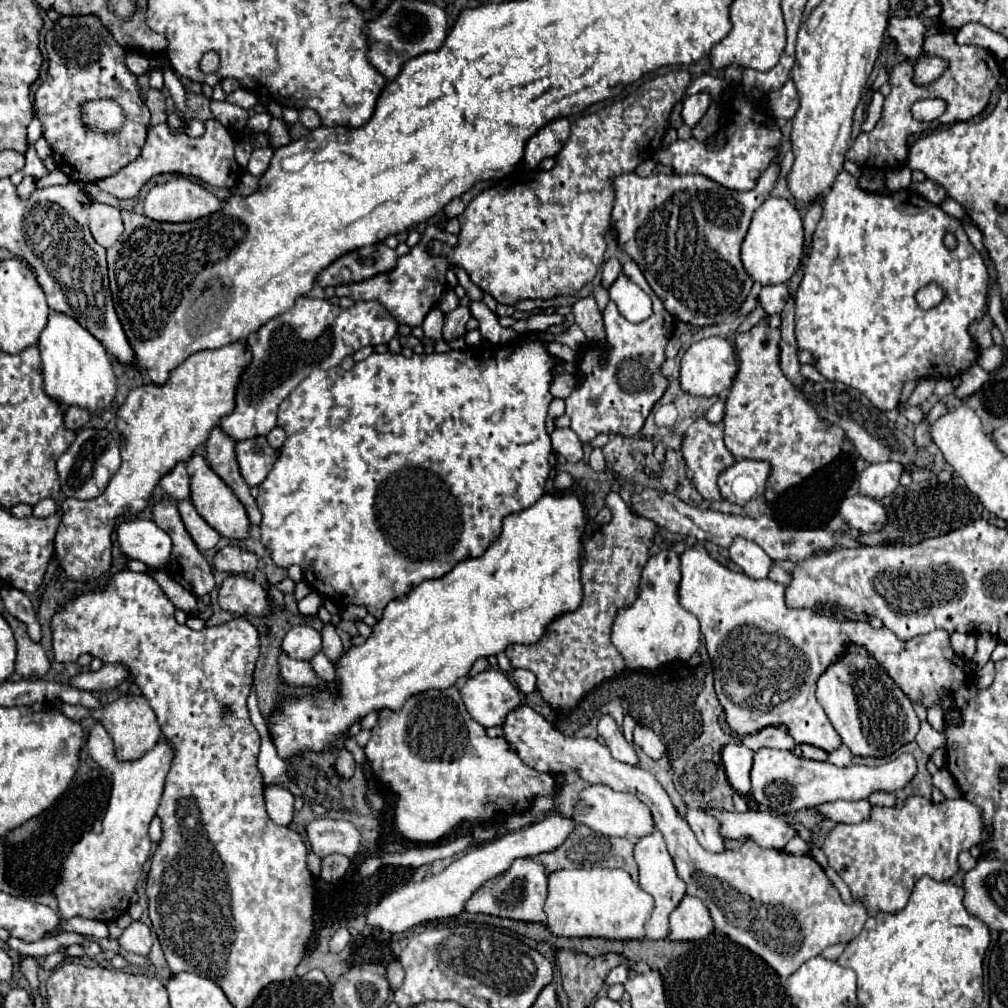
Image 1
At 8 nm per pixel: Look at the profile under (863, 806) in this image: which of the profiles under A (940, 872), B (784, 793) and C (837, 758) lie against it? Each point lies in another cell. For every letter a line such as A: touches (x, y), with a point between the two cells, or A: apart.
A: touches (859, 821)
B: touches (840, 799)
C: apart

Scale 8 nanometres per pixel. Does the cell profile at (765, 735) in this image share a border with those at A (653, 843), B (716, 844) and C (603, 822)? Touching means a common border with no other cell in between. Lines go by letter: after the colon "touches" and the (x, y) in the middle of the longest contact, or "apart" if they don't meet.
A: apart
B: apart
C: apart

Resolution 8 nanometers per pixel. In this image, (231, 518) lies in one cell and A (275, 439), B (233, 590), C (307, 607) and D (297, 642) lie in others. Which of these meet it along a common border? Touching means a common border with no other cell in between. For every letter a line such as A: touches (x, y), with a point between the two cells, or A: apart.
A: apart
B: apart
C: apart
D: apart

